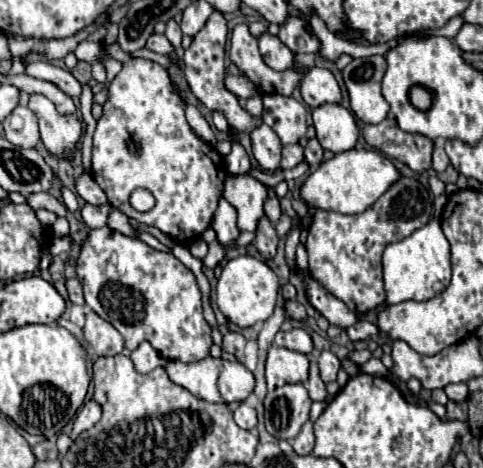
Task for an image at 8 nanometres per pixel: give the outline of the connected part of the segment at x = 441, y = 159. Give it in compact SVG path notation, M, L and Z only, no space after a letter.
M438 144L436 150L434 150L434 156L432 156L432 168L434 168L436 172L444 172L444 170L448 168L448 164L450 164L448 154L444 152L444 146Z

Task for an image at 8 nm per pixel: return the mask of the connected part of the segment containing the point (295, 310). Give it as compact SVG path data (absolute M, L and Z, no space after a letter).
M286 300L284 310L292 320L304 320L306 318L306 308L298 300Z

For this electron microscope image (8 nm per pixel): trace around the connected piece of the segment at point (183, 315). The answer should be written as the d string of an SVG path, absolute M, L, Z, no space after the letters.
M102 226L98 230L90 230L88 238L84 240L76 260L76 274L84 288L86 306L124 336L128 350L136 350L138 344L146 340L170 360L196 362L210 354L212 336L208 322L202 318L202 292L198 288L196 276L174 254L158 252L140 238L130 238L118 230L112 230L110 226Z

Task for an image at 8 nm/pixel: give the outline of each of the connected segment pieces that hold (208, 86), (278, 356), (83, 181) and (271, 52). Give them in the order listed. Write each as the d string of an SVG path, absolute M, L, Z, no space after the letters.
M214 12L214 14L208 18L206 26L194 36L194 42L190 44L190 48L184 52L186 80L188 80L188 84L190 84L192 94L194 94L200 102L204 102L210 110L222 110L224 116L226 116L226 120L228 120L228 124L230 124L232 128L250 132L250 130L254 130L254 128L260 124L260 120L254 118L254 116L250 116L250 114L238 104L238 98L224 88L224 76L226 76L226 72L224 72L224 46L226 46L226 36L228 36L228 28L226 28L224 16L222 16L220 12Z
M272 346L266 360L266 382L268 388L280 388L292 382L308 380L308 356L292 352L288 348Z
M82 174L78 180L76 180L76 190L78 190L78 194L88 202L88 204L94 204L94 206L100 206L100 204L104 204L104 202L108 202L106 200L106 194L102 192L102 188L94 182L94 178L88 174Z
M264 32L260 38L260 54L264 62L274 70L286 70L290 64L294 64L294 54L284 46L278 36L272 36L270 32Z

